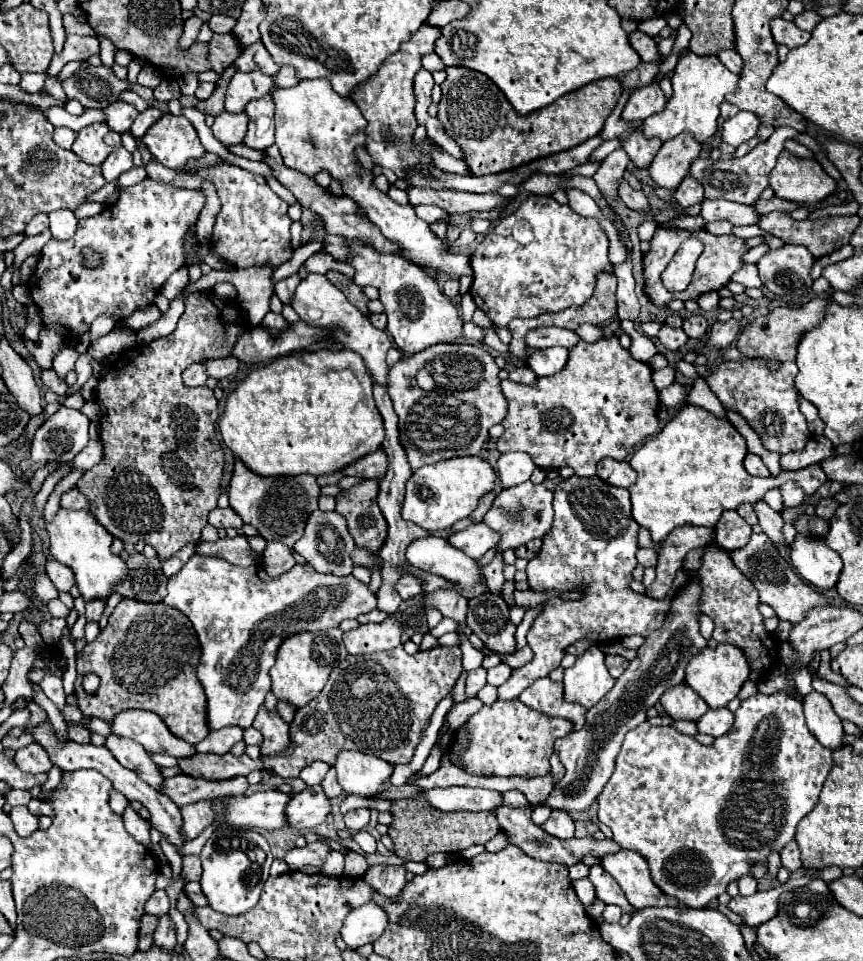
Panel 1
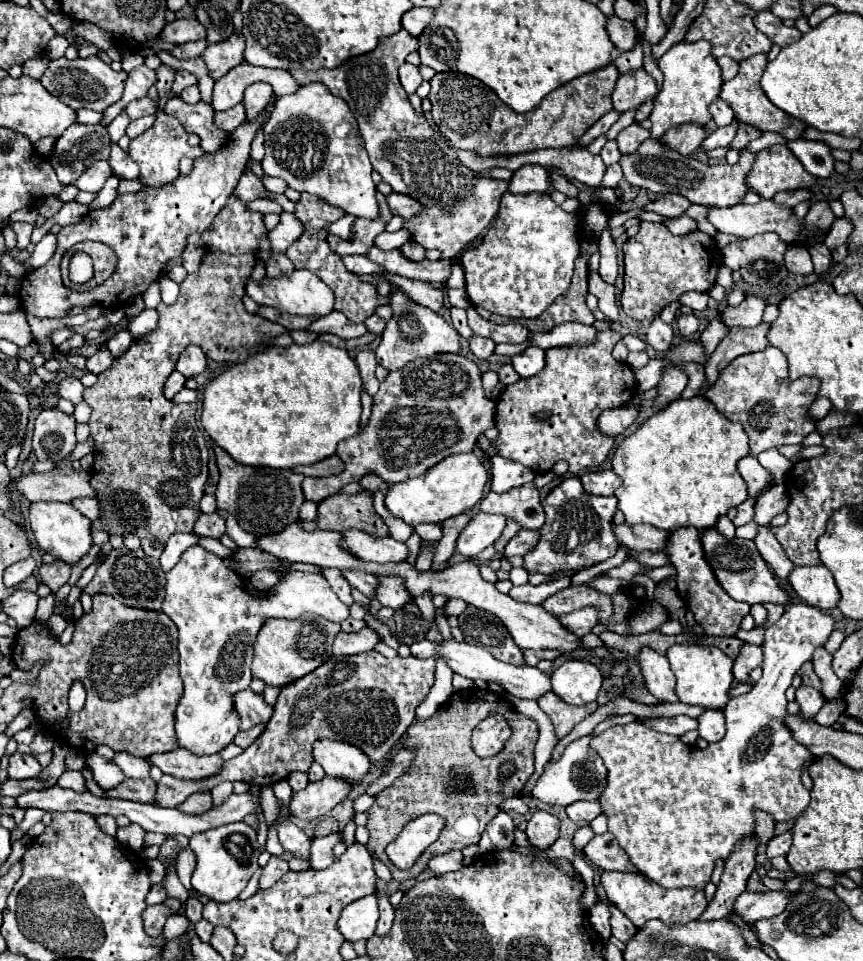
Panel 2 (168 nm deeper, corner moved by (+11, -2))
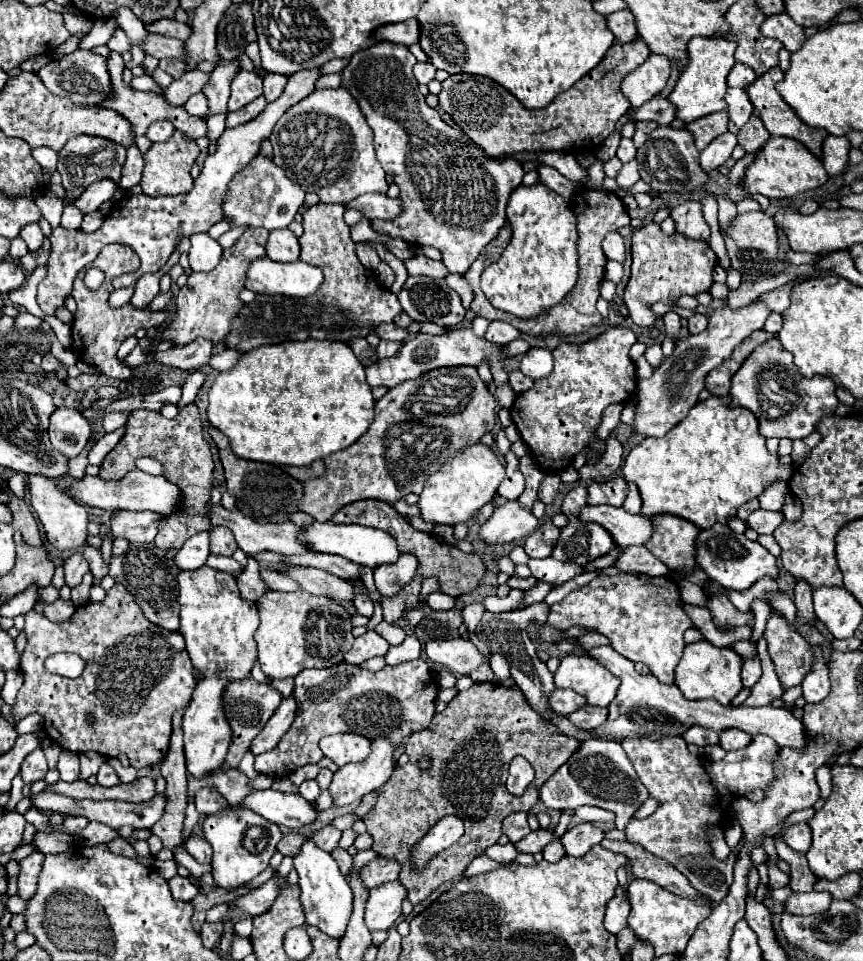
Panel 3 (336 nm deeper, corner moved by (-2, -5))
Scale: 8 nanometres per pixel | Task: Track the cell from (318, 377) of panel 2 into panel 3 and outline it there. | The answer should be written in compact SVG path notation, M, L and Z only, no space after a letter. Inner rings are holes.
M289 341L289 343L265 345L265 347L247 351L233 369L219 373L209 391L207 417L215 429L219 429L223 435L227 435L233 453L239 455L241 459L263 461L263 463L273 463L273 465L311 465L315 459L323 459L331 453L347 449L351 443L355 443L367 431L369 423L373 421L373 407L375 407L375 399L373 399L371 387L365 379L365 367L361 365L361 361L355 357L353 349L347 343L341 343L341 341Z

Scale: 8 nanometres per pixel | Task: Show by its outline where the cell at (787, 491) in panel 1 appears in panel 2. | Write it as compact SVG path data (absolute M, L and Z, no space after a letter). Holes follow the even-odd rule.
M774 484L772 488L768 488L754 504L754 522L758 526L768 526L772 522L772 518L780 512L786 510L788 498L786 498L786 488L780 484Z

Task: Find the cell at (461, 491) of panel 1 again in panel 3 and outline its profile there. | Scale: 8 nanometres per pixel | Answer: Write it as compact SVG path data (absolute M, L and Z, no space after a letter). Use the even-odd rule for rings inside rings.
M477 443L469 449L465 449L457 459L451 459L441 471L433 473L425 489L419 495L417 507L419 515L427 523L445 523L445 525L457 525L469 521L487 501L493 499L497 487L501 485L505 477L505 467L501 465L495 451L483 443Z

